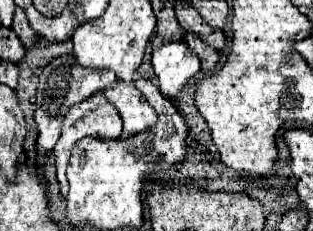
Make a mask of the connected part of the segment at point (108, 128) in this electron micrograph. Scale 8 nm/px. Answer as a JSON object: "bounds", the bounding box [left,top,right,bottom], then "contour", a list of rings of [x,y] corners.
{"bounds":[54,92,122,198],"contour":[[[102,92],[94,94],[92,98],[80,102],[78,106],[70,108],[66,118],[64,118],[64,124],[62,124],[62,136],[58,140],[58,144],[54,146],[54,156],[56,156],[56,176],[58,176],[58,182],[60,182],[60,196],[64,198],[68,194],[68,180],[66,180],[66,166],[68,166],[68,158],[70,158],[70,152],[74,148],[74,144],[82,138],[100,138],[100,140],[116,140],[122,132],[122,120],[118,116],[118,112],[114,110],[114,106],[104,98]]]}

